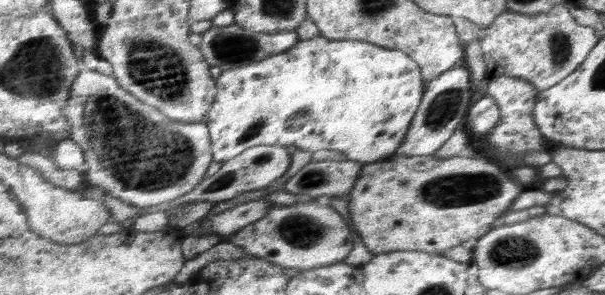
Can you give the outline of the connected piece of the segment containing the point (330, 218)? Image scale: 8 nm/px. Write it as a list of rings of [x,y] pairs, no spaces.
[[[313,201],[292,206],[275,205],[263,218],[241,227],[225,242],[240,246],[249,255],[272,264],[301,271],[342,262],[353,250],[353,235],[348,223],[333,207],[317,206]]]

